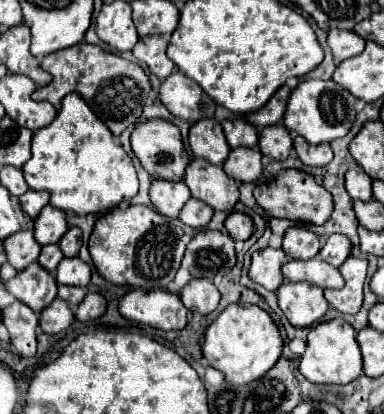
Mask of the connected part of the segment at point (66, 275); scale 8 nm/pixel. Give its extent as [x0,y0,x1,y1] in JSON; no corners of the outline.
[56,257,90,287]

